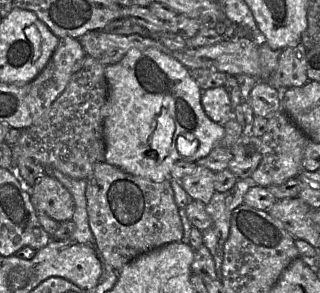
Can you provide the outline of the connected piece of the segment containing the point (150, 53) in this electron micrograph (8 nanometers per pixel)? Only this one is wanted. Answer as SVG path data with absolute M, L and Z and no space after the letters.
M134 48L129 50L119 62L105 67L105 77L108 83L108 95L103 107L103 130L105 138L104 162L110 165L116 166L135 176L140 176L152 181L164 181L171 178L170 171L177 161L184 160L196 162L199 159L206 157L221 141L225 134L224 127L221 124L212 121L205 113L201 104L202 89L190 75L189 69L178 60L156 48L147 48L144 50Z

